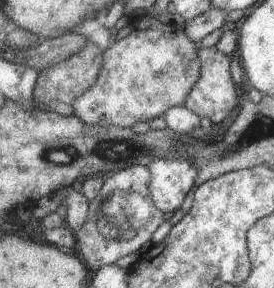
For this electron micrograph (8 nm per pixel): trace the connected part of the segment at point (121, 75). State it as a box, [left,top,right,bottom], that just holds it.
[73,19,201,128]

